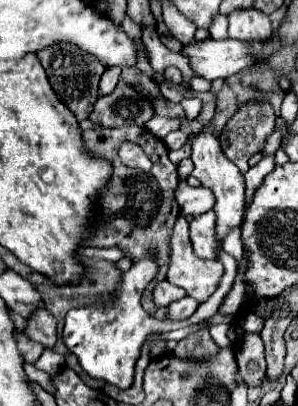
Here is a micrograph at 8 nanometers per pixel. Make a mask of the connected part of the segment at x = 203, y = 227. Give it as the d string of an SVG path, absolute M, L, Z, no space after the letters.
M207 211L191 221L191 243L201 259L215 259L215 211Z

